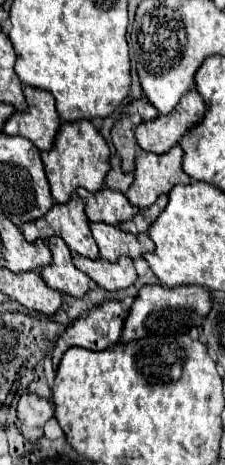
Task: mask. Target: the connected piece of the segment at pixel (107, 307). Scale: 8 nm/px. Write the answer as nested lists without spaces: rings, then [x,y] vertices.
[[[104,302],[98,308],[94,308],[86,318],[80,318],[74,324],[70,324],[64,330],[64,334],[56,340],[56,346],[52,352],[54,368],[58,368],[62,354],[72,346],[100,352],[116,344],[120,338],[126,314],[128,310],[122,308],[120,302]]]

